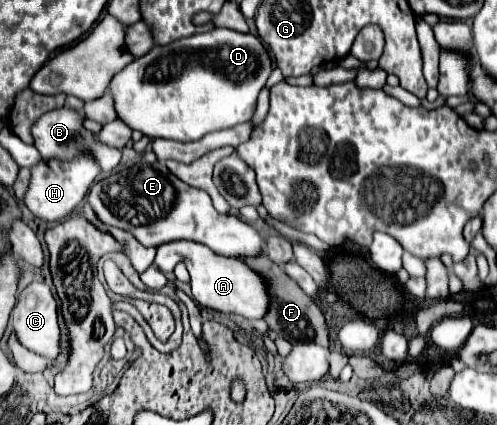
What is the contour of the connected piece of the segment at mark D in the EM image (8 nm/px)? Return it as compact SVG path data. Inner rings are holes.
M213 28L191 38L181 38L167 46L153 46L145 56L135 58L119 70L109 84L115 112L131 130L139 130L147 138L169 138L177 142L193 142L209 132L233 128L251 120L257 94L271 74L271 58L257 36L241 34L227 28Z

